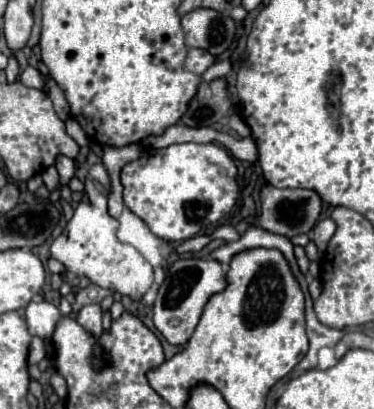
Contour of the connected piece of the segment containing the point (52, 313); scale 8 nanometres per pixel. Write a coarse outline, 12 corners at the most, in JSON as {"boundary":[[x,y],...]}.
{"boundary":[[49,301],[29,303],[29,333],[51,341],[61,317]]}

